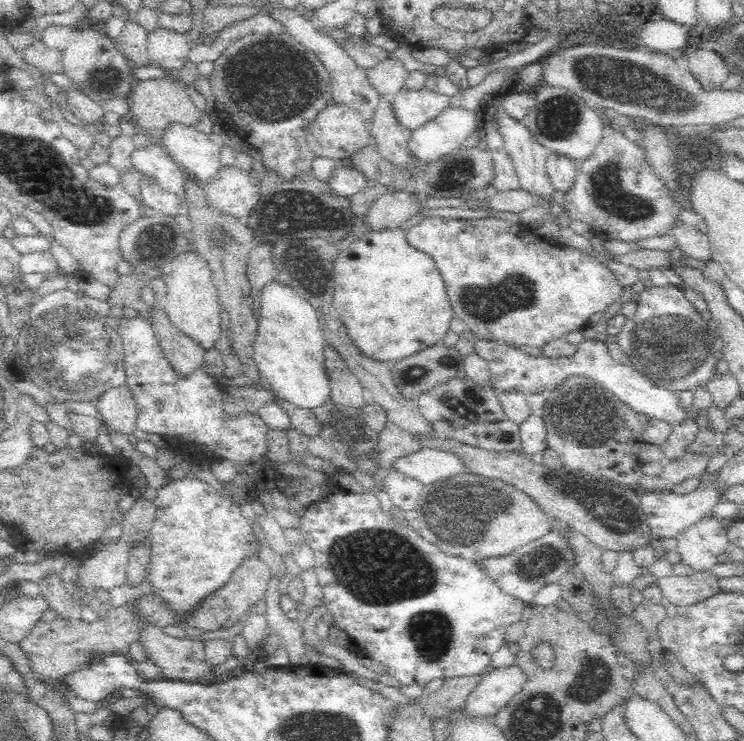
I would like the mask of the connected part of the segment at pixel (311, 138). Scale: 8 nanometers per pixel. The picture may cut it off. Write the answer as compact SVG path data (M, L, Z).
M331 102L315 116L314 122L310 122L306 131L306 143L315 157L344 160L344 158L352 158L365 146L372 144L373 138L363 115L350 107Z

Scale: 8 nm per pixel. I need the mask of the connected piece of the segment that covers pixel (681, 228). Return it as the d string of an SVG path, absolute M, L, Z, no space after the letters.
M680 221L670 234L677 238L678 250L684 257L694 258L704 264L712 260L708 239L703 233L697 231L694 225Z

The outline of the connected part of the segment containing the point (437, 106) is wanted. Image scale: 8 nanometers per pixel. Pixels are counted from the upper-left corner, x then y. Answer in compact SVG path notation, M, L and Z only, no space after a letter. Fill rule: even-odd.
M402 87L392 98L393 107L398 120L410 130L416 130L450 107L451 97L442 95L438 90L420 89L409 91Z

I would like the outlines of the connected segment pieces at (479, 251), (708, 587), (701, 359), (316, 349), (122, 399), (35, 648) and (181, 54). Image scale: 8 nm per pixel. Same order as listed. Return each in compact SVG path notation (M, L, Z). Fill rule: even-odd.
M431 217L423 219L419 224L405 231L405 235L407 241L410 242L410 246L414 246L420 252L426 252L426 254L430 254L434 258L438 270L446 281L448 296L455 314L454 317L464 320L467 328L480 339L503 341L513 346L518 346L521 349L525 347L540 348L540 346L547 342L562 339L569 332L582 330L587 326L590 316L607 311L614 302L620 299L620 294L625 290L625 287L618 281L619 278L614 275L614 272L605 263L600 262L596 256L592 256L588 252L582 252L582 250L574 248L574 246L553 243L553 241L542 239L535 234L532 225L523 225L521 222L512 224L508 220L496 217L485 217L481 219Z
M709 571L692 573L690 576L663 576L654 581L663 595L676 606L692 606L719 593L718 579Z
M653 286L645 288L637 297L634 316L625 319L617 334L617 343L628 363L646 373L655 386L675 395L682 391L695 392L699 386L706 386L715 379L715 366L723 360L722 341L717 339L712 325L702 320L702 314L684 296L684 291ZM644 362L648 364L648 370Z
M268 283L260 291L258 336L253 347L253 359L259 377L278 402L286 402L295 410L314 411L332 400L330 378L325 369L325 338L314 307L300 295L277 283Z
M127 386L106 392L98 409L115 433L130 435L137 428L137 407Z
M120 604L92 622L66 618L49 608L39 618L32 632L19 642L19 646L30 659L31 670L37 677L58 683L63 674L79 669L93 658L112 653L127 655L130 644L136 640L138 623L134 621L128 605Z
M158 27L147 36L147 52L153 64L168 73L182 71L191 50L185 36Z

